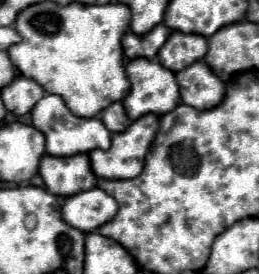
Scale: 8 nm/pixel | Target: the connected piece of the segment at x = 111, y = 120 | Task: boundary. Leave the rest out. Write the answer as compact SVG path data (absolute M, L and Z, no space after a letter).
M113 102L99 114L99 118L109 128L109 132L123 132L131 124L131 120L125 116L125 108L121 102Z

